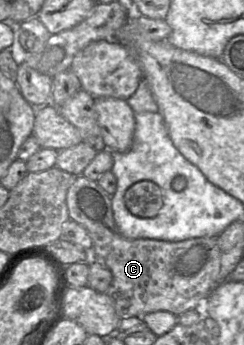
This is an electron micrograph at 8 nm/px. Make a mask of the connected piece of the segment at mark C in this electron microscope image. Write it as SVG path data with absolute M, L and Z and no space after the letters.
M83 175L77 176L66 196L69 217L83 226L92 240L91 259L98 259L107 267L113 276L106 294L113 302L117 315L123 318L139 317L157 312L167 311L180 316L189 310L203 310L209 294L217 287L216 279L220 271L220 250L217 238L192 238L179 242L154 239L126 239L117 230L111 196L96 181Z

